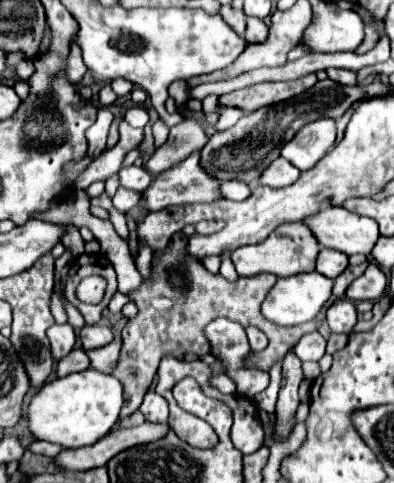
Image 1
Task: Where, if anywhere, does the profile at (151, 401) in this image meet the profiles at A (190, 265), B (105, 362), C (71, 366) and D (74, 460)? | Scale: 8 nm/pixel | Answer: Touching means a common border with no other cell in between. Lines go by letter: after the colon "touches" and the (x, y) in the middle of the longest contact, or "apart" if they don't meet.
A: touches (142, 400)
B: apart
C: apart
D: touches (156, 423)

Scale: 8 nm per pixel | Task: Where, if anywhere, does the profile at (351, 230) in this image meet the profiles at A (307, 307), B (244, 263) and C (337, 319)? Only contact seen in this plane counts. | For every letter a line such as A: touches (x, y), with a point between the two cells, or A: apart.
A: apart
B: touches (312, 233)
C: apart

